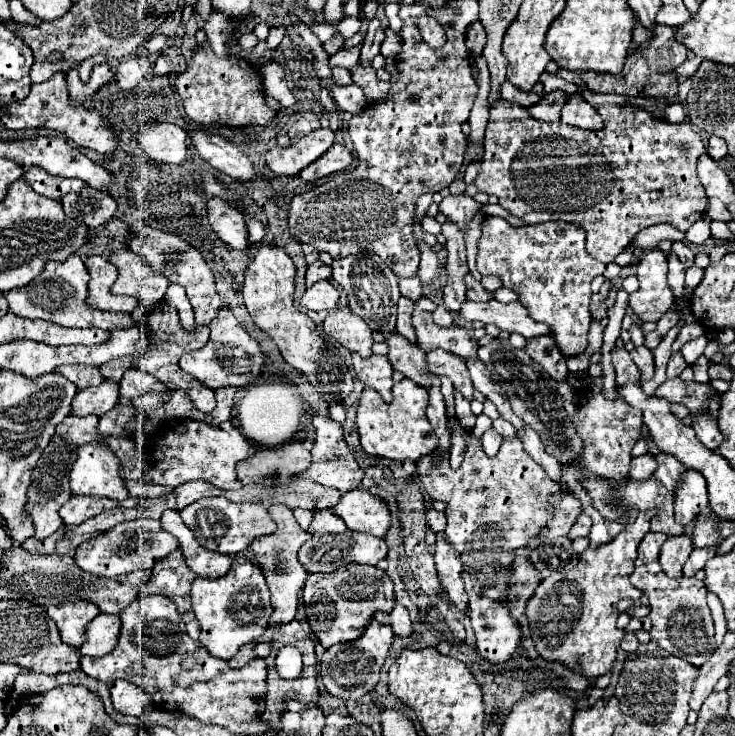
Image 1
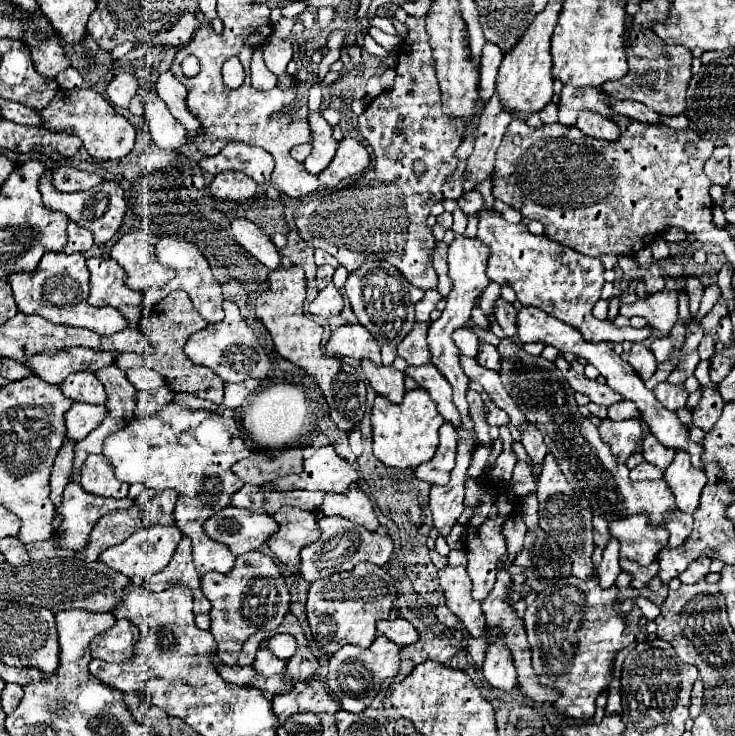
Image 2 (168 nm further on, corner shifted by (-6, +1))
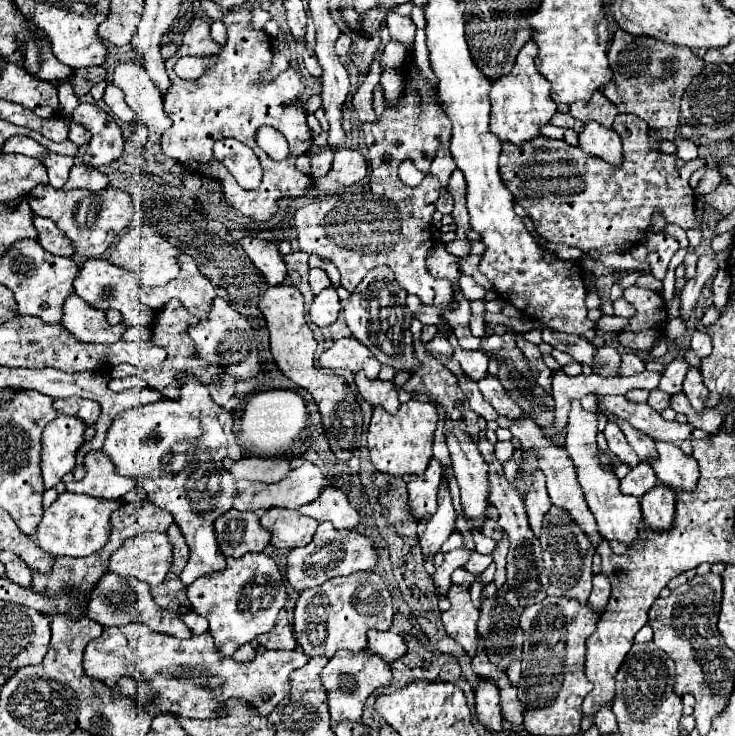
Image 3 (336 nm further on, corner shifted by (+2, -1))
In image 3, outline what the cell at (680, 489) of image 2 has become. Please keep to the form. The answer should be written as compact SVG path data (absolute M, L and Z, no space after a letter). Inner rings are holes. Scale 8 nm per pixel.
M658 442L658 458L652 458L652 468L658 480L674 492L694 492L698 482L698 466L692 456L686 456L678 446Z

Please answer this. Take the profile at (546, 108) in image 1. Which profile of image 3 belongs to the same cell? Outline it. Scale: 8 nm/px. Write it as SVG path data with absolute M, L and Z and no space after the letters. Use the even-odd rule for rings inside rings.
M596 92L590 102L576 102L570 106L570 116L576 118L576 120L582 120L582 122L588 122L588 120L594 120L606 128L612 126L614 118L616 118L618 110L616 106L612 106L612 102L608 98L604 98L604 94Z

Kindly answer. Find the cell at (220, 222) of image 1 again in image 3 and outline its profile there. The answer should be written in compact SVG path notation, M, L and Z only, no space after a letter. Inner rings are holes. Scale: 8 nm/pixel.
M244 236L240 238L240 246L250 256L254 266L266 276L266 282L270 286L282 284L286 280L286 264L274 242L254 238L254 236Z

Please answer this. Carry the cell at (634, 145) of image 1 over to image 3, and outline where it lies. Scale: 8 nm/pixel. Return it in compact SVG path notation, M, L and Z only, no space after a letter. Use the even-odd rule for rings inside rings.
M618 114L612 128L618 132L624 146L624 160L620 166L612 166L598 156L588 156L580 146L570 146L564 140L552 140L546 136L538 136L522 144L502 142L500 174L504 186L512 192L516 204L520 204L532 218L536 232L548 242L568 244L580 248L584 254L594 250L600 254L610 254L610 252L630 252L632 248L636 248L650 230L652 216L656 212L666 222L678 224L684 230L702 228L702 220L698 220L694 212L696 196L688 180L696 170L706 166L706 160L696 158L684 162L676 154L652 150L648 144L648 124L632 114Z

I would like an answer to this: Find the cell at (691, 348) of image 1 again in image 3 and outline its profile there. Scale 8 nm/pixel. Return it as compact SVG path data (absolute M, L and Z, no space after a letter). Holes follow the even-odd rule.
M696 330L696 332L692 334L690 348L696 352L696 356L700 356L700 358L706 358L706 356L712 352L712 340L710 340L710 336L708 336L706 332L700 332L700 330Z

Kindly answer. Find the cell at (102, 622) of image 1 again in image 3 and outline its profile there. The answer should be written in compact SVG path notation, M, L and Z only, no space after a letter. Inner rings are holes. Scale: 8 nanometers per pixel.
M140 622L104 628L102 636L92 640L84 652L86 674L106 682L112 694L120 696L114 688L120 676L134 676L142 682L150 682L156 690L154 706L140 706L146 714L158 716L172 712L188 718L220 716L222 702L228 698L244 698L246 702L254 704L260 716L266 716L288 696L290 674L304 666L304 662L308 662L308 656L300 650L270 650L258 654L252 662L238 664L232 658L218 654L210 634L178 640L152 632Z

